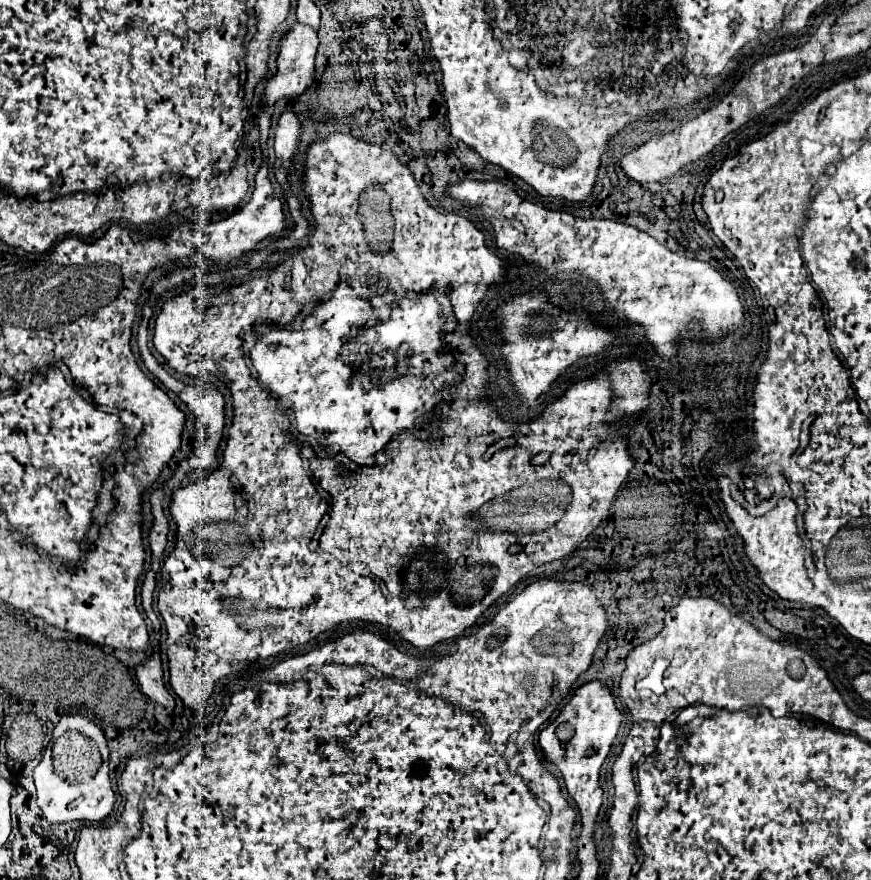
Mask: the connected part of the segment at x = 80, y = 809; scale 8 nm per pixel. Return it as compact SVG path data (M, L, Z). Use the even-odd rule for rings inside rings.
M64 716L52 732L42 752L42 762L34 770L38 806L50 822L86 820L98 822L114 808L114 792L108 776L108 746L102 730L86 716Z

